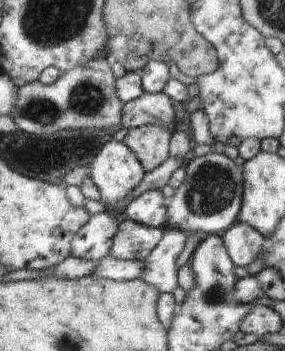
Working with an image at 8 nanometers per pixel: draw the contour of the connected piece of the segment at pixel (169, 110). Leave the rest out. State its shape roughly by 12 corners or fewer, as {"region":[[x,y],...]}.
{"region":[[144,92],[123,103],[127,129],[178,122],[163,92]]}

